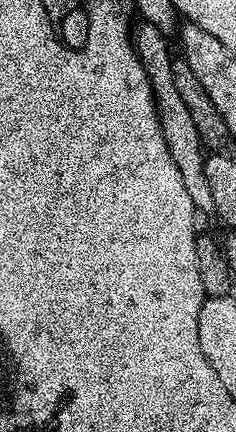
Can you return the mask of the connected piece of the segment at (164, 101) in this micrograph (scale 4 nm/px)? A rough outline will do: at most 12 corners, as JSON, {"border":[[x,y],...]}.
{"border":[[133,30],[155,111],[200,215],[214,215],[205,147],[173,81],[168,35]]}

